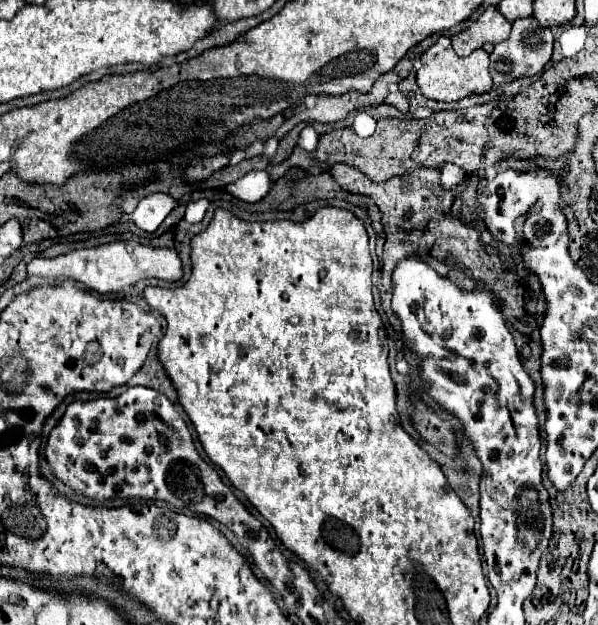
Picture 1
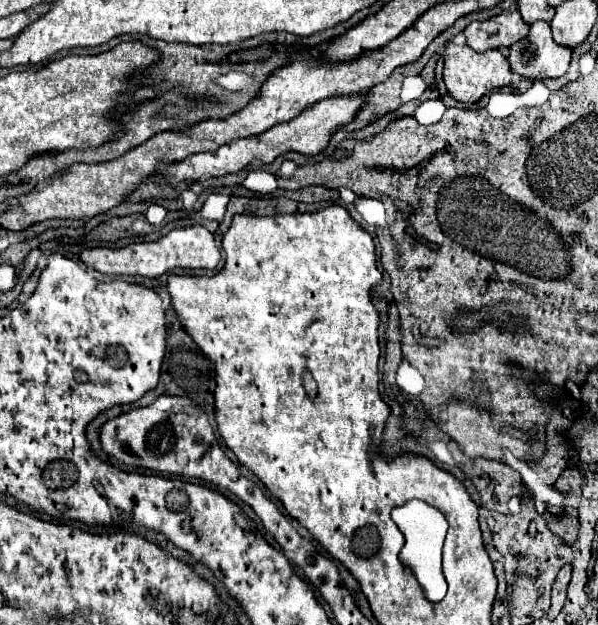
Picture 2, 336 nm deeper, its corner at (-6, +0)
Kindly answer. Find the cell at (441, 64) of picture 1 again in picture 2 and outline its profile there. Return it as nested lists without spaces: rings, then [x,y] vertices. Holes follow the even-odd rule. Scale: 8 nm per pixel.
[[[449,43],[443,79],[445,79],[445,85],[447,85],[449,95],[453,99],[457,99],[461,103],[477,103],[483,95],[491,93],[493,89],[501,89],[501,87],[511,85],[511,67],[509,67],[509,61],[497,49],[477,53],[469,45]]]

